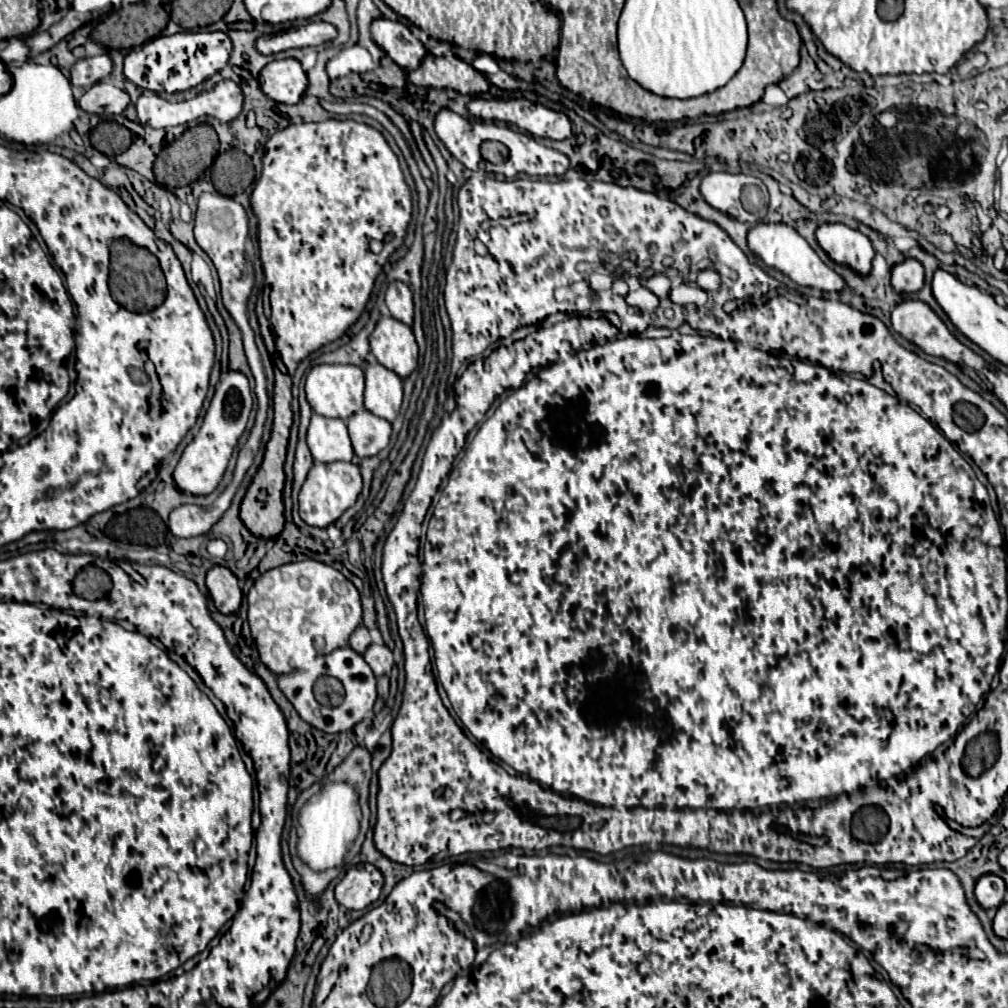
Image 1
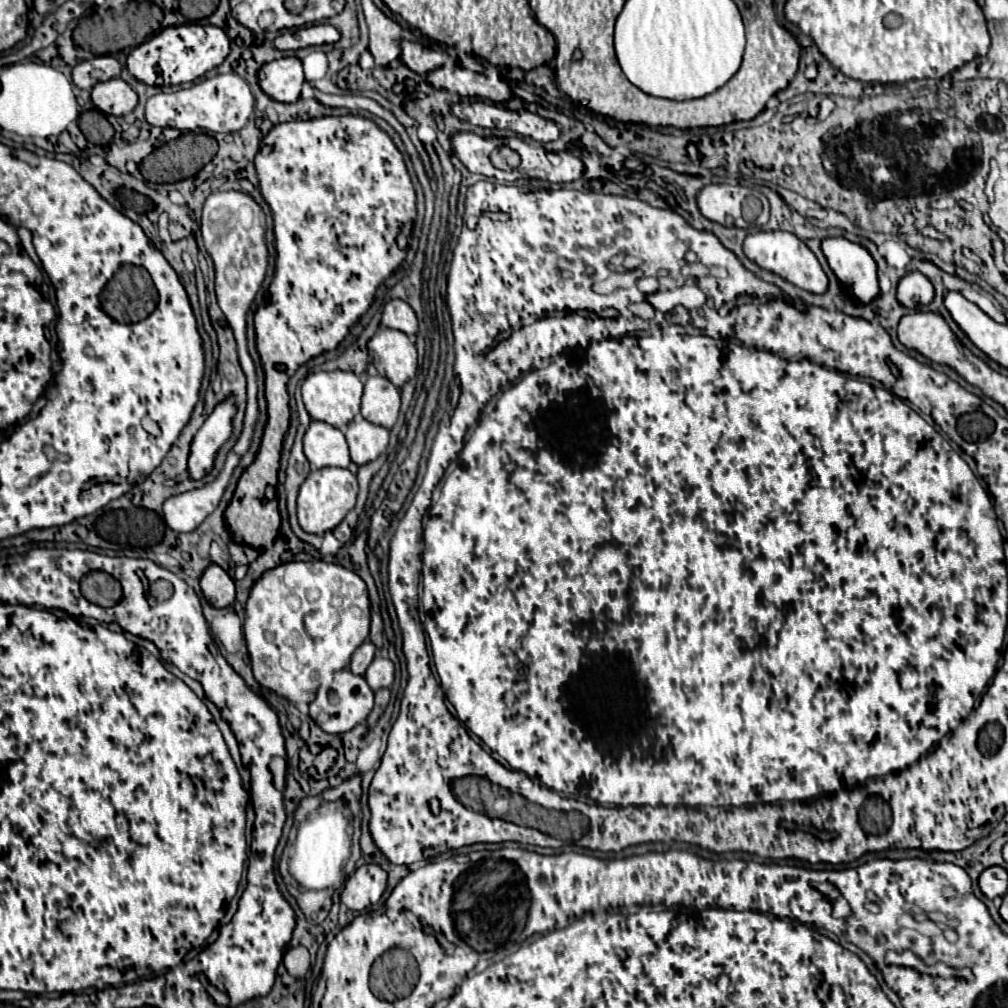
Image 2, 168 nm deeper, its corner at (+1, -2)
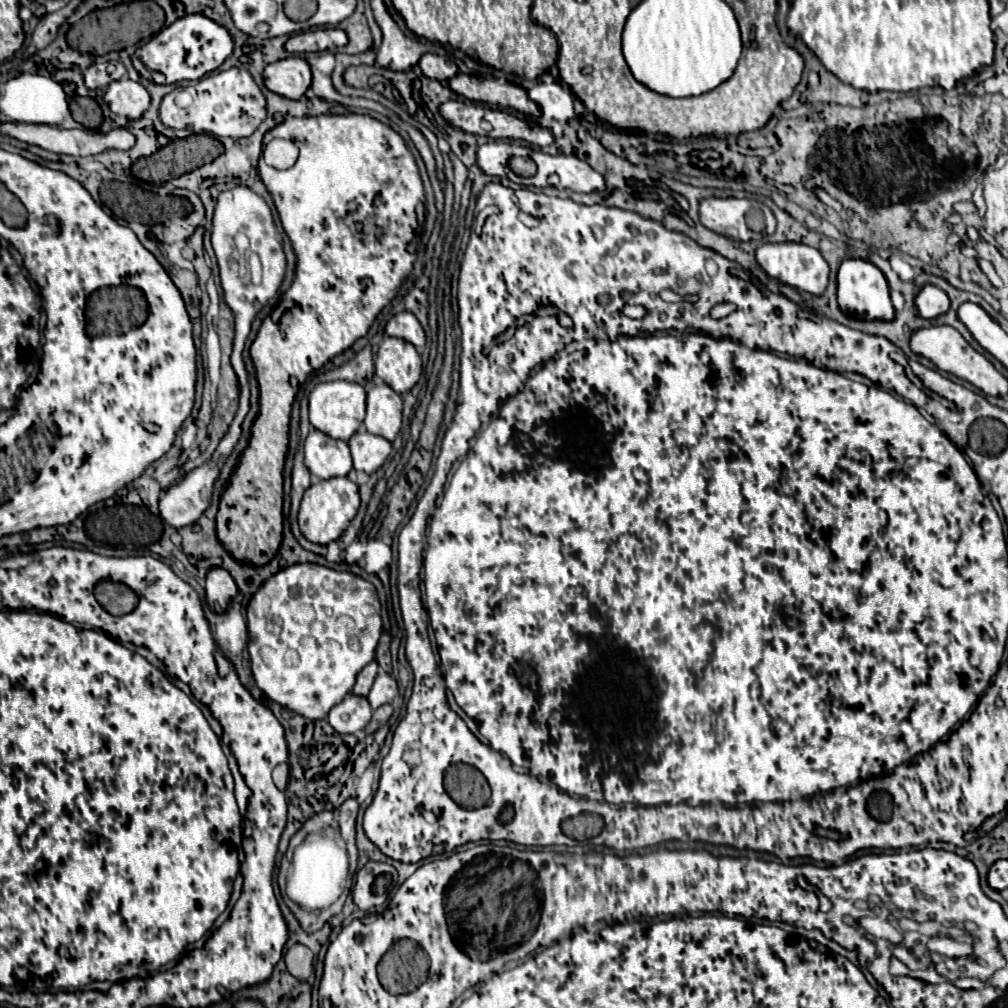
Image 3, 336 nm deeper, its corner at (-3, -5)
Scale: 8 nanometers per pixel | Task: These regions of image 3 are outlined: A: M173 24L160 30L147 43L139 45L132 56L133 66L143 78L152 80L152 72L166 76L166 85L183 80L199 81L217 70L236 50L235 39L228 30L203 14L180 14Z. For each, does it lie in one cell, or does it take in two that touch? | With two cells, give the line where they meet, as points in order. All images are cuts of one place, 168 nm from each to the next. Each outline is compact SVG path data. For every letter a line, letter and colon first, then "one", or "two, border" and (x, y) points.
A: one

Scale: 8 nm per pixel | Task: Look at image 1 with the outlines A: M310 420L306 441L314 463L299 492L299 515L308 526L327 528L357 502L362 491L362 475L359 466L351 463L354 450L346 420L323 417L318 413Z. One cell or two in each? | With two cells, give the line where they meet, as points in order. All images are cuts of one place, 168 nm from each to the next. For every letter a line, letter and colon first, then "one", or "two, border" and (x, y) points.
A: two, border (314, 460), (321, 460), (323, 462), (344, 460), (350, 462)

